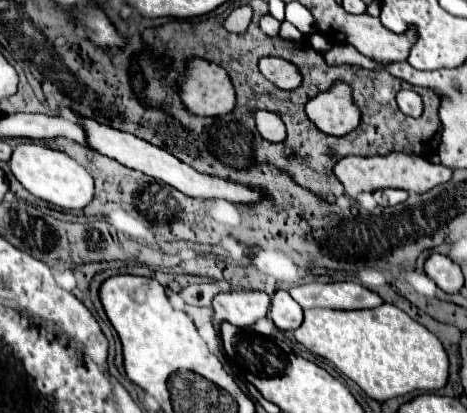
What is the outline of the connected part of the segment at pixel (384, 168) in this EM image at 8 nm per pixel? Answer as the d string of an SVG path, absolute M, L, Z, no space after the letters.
M391 153L391 155L375 155L375 157L343 157L335 165L335 175L343 183L345 193L349 197L355 197L361 191L377 191L377 189L405 189L405 191L415 191L415 193L425 193L427 189L433 189L435 185L447 183L451 179L451 169L443 165L435 165L427 161L425 157L419 155L407 155L407 153Z

